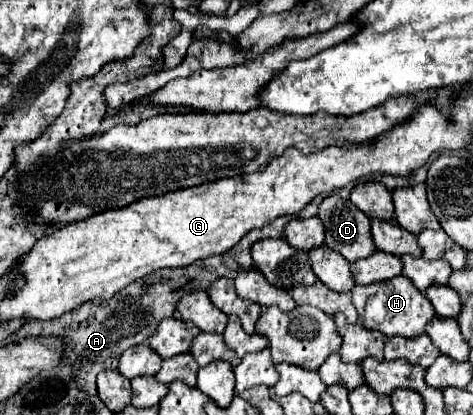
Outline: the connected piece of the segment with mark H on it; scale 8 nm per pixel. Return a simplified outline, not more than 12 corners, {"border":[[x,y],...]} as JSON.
{"border":[[405,275],[355,287],[369,329],[419,337],[435,315]]}

